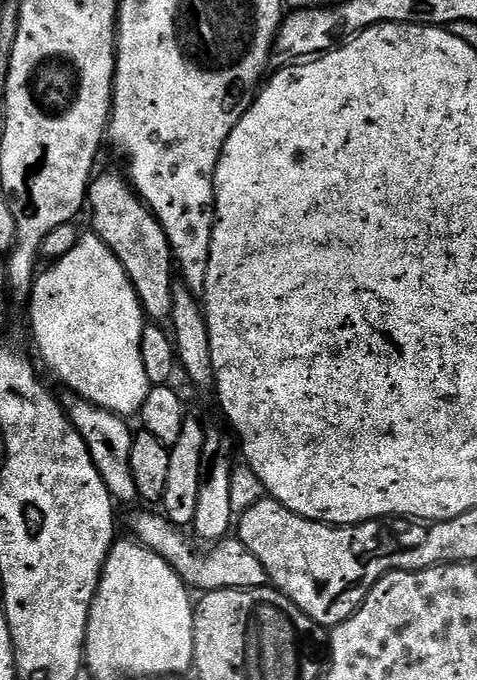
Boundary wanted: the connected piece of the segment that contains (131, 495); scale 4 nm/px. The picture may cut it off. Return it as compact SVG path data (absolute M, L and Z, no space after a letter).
M75 394L65 395L62 403L68 410L72 424L82 434L82 438L94 458L94 464L98 466L98 470L110 490L113 501L119 502L121 505L123 505L122 503L132 504L135 501L137 502L136 482L130 464L134 432L133 429L128 429L129 421L125 417L117 416L115 412L105 408L99 408L96 404L92 404Z

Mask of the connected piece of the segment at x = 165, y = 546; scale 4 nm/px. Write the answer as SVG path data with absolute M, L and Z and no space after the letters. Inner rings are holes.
M156 510L148 511L152 512L138 513L132 524L136 531L135 539L150 551L157 552L180 575L181 580L193 589L200 588L199 591L205 593L223 588L263 588L269 583L268 571L239 538L225 539L209 547L212 548L209 552L199 552L192 545L193 537L184 533L187 531L173 524L167 515L159 511L156 513Z

